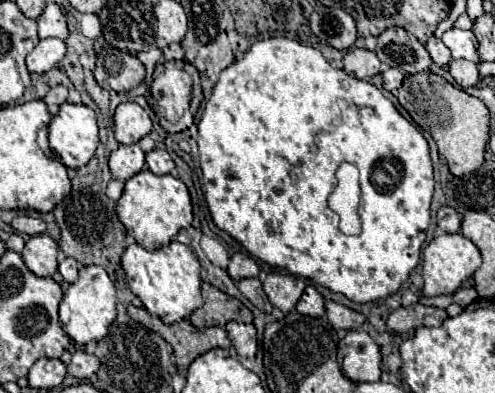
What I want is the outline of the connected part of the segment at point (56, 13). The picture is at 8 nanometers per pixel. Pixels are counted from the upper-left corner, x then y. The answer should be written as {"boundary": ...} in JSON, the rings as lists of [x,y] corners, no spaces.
{"boundary":[[[47,3],[45,11],[41,13],[41,17],[37,19],[39,23],[39,37],[59,37],[59,39],[67,39],[67,21],[65,15],[61,13],[57,3]]]}

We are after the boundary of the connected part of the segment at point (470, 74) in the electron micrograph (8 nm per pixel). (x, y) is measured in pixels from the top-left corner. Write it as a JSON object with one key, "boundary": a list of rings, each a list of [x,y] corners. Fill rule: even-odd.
{"boundary":[[[459,59],[459,61],[451,61],[449,63],[449,73],[453,75],[455,83],[459,87],[473,87],[479,83],[479,63],[467,61],[467,59]]]}

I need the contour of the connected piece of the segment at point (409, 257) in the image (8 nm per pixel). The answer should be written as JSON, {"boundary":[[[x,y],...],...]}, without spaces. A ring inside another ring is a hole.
{"boundary":[[[269,37],[255,41],[243,55],[241,59],[233,61],[227,69],[221,71],[219,81],[211,89],[211,97],[205,105],[203,117],[199,121],[199,163],[203,169],[203,185],[205,185],[205,199],[211,211],[211,217],[215,225],[223,231],[227,231],[233,239],[239,239],[243,247],[257,259],[285,269],[291,275],[311,279],[313,283],[319,283],[335,293],[343,293],[347,299],[355,303],[369,303],[377,301],[381,297],[387,297],[395,293],[401,283],[409,277],[409,271],[419,263],[419,253],[421,245],[425,241],[425,231],[429,227],[429,205],[433,196],[433,165],[429,159],[429,145],[427,139],[417,131],[413,123],[409,123],[397,109],[395,105],[371,83],[355,79],[353,75],[347,75],[343,69],[331,67],[331,63],[323,57],[323,53],[315,47],[301,45],[299,41],[287,39],[287,37]],[[349,161],[359,167],[361,171],[361,219],[363,219],[363,233],[357,237],[345,237],[337,229],[337,215],[327,207],[327,195],[333,191],[337,179],[335,179],[335,169],[343,163]]]}

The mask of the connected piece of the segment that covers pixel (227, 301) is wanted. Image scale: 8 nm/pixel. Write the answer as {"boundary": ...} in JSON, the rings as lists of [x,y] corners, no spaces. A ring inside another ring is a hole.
{"boundary":[[[203,283],[205,305],[191,315],[191,323],[197,329],[205,327],[225,327],[227,321],[251,321],[251,311],[237,299],[225,295],[213,285]]]}

